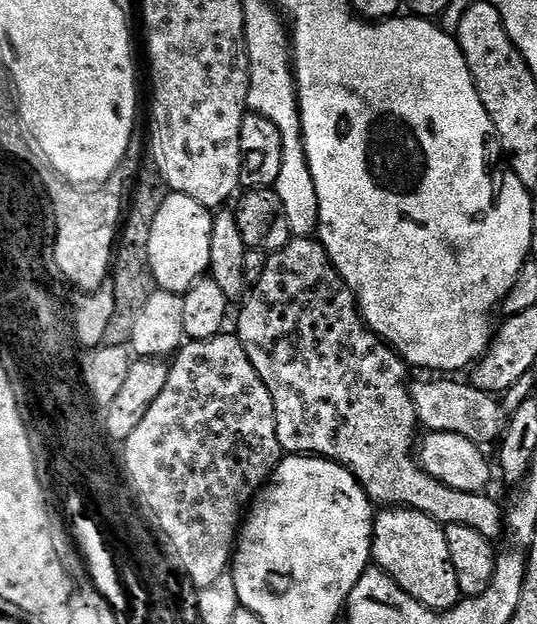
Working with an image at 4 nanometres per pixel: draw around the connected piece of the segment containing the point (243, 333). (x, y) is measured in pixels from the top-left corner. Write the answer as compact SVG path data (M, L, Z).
M310 236L291 237L290 243L284 248L280 248L275 254L267 257L266 266L262 269L260 280L249 287L242 304L242 311L238 314L236 337L240 340L244 352L248 352L248 360L252 360L252 368L256 368L260 380L264 380L264 388L268 388L268 392L272 396L274 415L276 416L276 436L287 455L321 456L330 459L331 462L338 463L339 466L345 466L358 479L358 483L364 488L366 495L370 497L371 503L377 504L379 507L405 508L416 512L424 512L429 518L434 518L437 522L442 523L443 527L467 526L468 528L476 528L476 532L480 532L480 536L491 540L498 540L501 534L503 537L504 510L501 505L498 507L489 498L489 493L479 492L473 494L472 492L453 490L440 480L428 476L428 472L424 472L424 468L419 466L416 457L414 433L420 430L420 423L416 416L416 408L412 404L410 386L408 381L406 382L406 373L408 373L406 362L384 339L372 333L370 327L362 321L362 311L358 308L357 298L348 288L346 281L336 272L328 252L322 247L321 242Z

